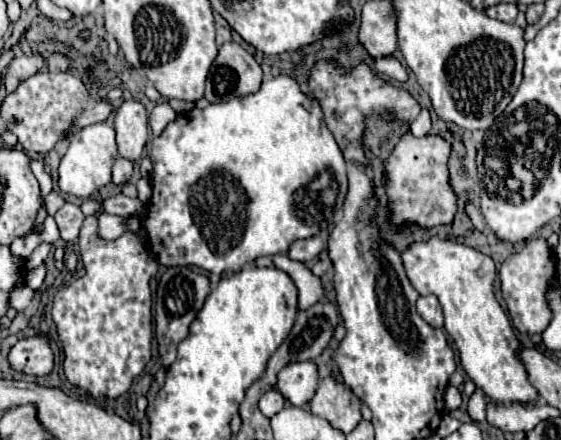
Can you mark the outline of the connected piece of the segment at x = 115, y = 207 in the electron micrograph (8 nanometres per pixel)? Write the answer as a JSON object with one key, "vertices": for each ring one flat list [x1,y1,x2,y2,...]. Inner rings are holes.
{"vertices":[[118,193,118,195,108,197,108,199,102,201,100,213,120,215,120,217,124,217,124,215,134,215,134,213,142,215,142,213,144,213,144,205,142,205,138,199,130,199,130,197,126,197,126,195]]}

